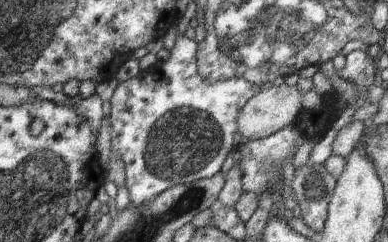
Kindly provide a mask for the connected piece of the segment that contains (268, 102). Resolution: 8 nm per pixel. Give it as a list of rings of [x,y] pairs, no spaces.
[[[284,83],[278,86],[268,84],[262,87],[239,111],[237,117],[239,141],[267,138],[289,126],[296,119],[296,116],[304,111],[301,104],[302,98],[303,92],[298,90],[296,86],[288,86]]]

